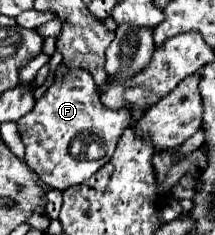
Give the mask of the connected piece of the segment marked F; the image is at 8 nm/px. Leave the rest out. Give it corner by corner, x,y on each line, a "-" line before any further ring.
57,66
53,84
37,100
37,106
29,114
25,114
21,122
17,122
17,128
25,144
25,162
41,176
41,182
45,186
65,190
73,184
89,180
103,164
109,162
127,122
129,122
129,110
103,108
97,84
93,82
89,70
65,70
65,66

